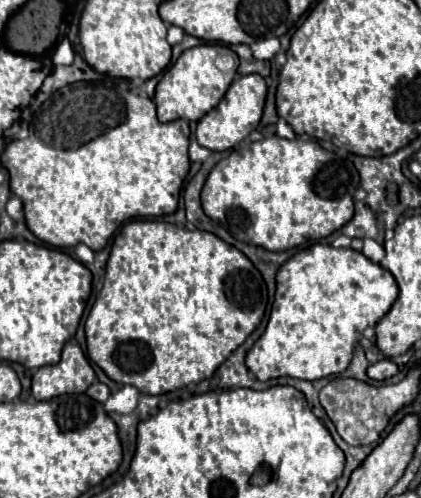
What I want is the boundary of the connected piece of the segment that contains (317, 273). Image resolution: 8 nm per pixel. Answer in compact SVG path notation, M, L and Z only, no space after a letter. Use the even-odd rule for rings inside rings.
M312 244L284 262L276 274L276 294L264 334L246 354L246 366L260 382L292 376L302 380L320 380L340 374L348 368L354 352L354 342L364 328L374 326L398 298L394 276L380 264L370 262L362 252L352 248L332 248L330 244Z

